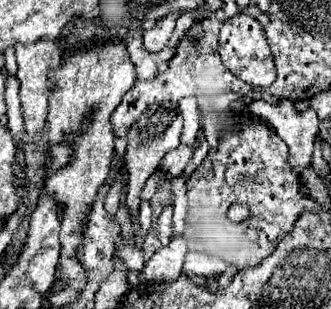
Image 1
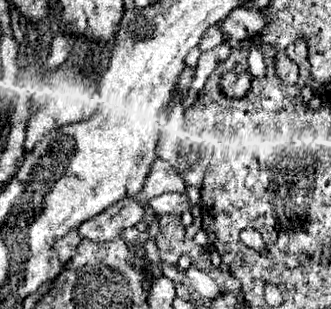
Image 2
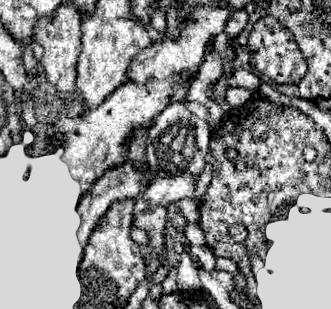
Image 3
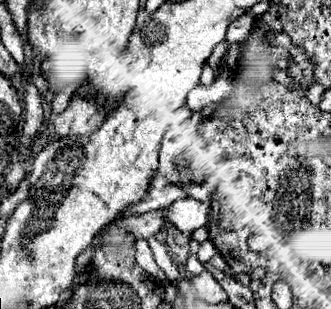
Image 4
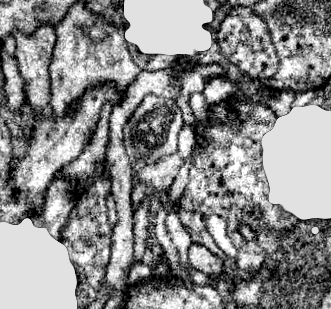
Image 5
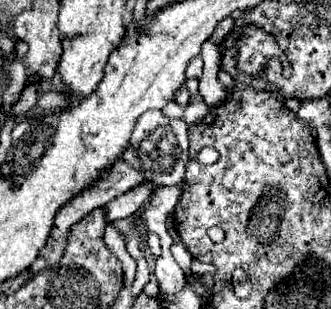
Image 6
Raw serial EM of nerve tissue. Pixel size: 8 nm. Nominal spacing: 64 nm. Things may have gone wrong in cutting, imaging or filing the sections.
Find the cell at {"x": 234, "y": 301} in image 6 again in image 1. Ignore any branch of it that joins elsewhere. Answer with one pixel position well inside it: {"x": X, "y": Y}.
{"x": 252, "y": 164}

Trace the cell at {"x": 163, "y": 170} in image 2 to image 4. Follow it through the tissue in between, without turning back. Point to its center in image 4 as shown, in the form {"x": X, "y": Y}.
{"x": 162, "y": 194}

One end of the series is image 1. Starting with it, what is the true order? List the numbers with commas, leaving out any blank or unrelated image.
1, 5, 3, 6, 4, 2

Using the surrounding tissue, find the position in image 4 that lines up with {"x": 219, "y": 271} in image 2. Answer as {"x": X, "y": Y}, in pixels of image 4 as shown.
{"x": 230, "y": 281}

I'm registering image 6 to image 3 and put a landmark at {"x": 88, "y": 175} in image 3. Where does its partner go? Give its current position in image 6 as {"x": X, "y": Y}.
{"x": 68, "y": 176}

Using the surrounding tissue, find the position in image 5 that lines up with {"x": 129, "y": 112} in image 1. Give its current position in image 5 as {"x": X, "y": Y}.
{"x": 129, "y": 107}

